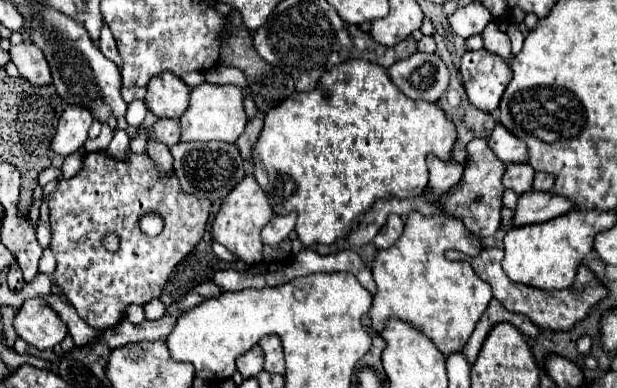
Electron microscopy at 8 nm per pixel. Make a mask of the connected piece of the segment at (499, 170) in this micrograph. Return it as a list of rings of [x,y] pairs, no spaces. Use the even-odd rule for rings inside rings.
[[[484,139],[470,141],[466,151],[468,151],[468,161],[464,163],[464,175],[458,185],[454,185],[448,193],[444,193],[440,201],[434,205],[424,205],[424,195],[412,197],[410,203],[412,203],[412,209],[422,215],[432,217],[432,215],[444,213],[444,215],[456,217],[466,225],[466,229],[472,235],[476,235],[478,239],[486,239],[486,237],[492,237],[496,229],[500,227],[500,207],[502,207],[502,193],[504,193],[502,175],[506,165],[494,155],[494,151],[488,147]]]

